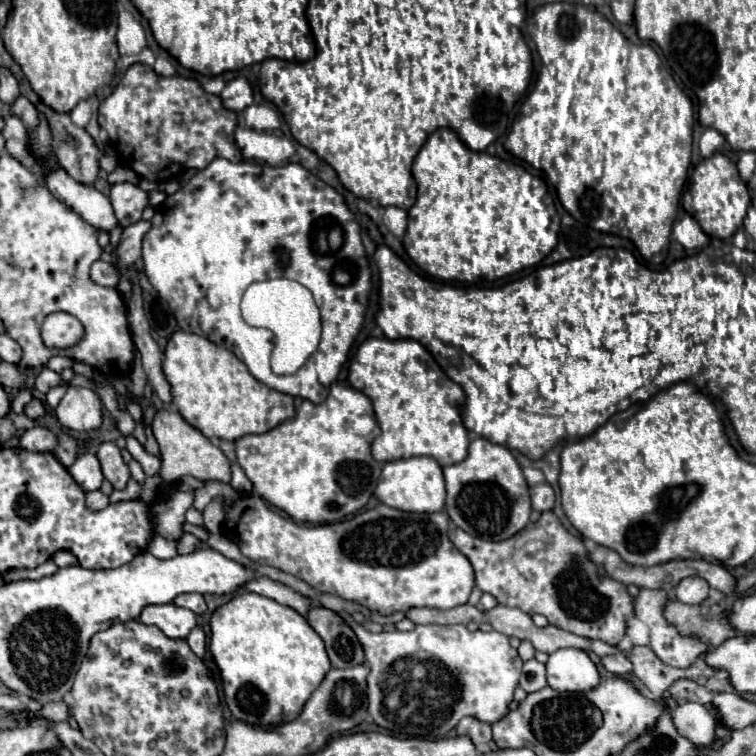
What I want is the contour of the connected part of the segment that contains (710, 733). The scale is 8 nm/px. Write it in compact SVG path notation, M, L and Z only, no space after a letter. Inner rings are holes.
M688 702L678 706L676 710L668 708L676 730L694 742L698 748L708 748L714 744L714 728L716 728L716 716L698 702Z

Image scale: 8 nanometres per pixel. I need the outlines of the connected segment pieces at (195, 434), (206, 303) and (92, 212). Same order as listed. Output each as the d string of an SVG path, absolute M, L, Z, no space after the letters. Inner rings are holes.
M158 410L154 420L152 420L152 430L154 430L154 438L160 446L160 456L162 456L160 478L164 482L174 484L176 480L180 480L186 474L194 476L198 480L218 480L218 482L224 482L224 484L230 482L230 460L198 428L190 426L180 416L180 412Z
M216 158L204 172L200 170L186 186L182 186L176 194L168 196L156 208L152 228L144 236L142 258L144 272L150 284L168 302L182 330L206 336L214 344L232 350L248 366L252 376L262 384L270 386L272 390L300 396L312 400L314 404L326 400L330 384L338 378L340 368L348 360L350 348L364 326L364 314L372 292L372 274L362 246L360 226L350 208L346 206L344 196L314 174L310 174L300 164L234 164L226 158ZM334 256L354 258L354 282L344 286L332 282L332 268L338 260ZM268 278L288 278L300 282L314 294L314 300L322 314L320 346L298 370L298 374L292 376L278 376L272 372L270 354L266 350L254 350L254 340L272 338L272 334L248 334L248 324L242 320L240 314L240 300L250 282Z
M58 166L58 170L46 178L46 188L54 194L54 198L76 210L94 228L110 232L118 224L108 196L94 186L82 186L82 182L74 182L74 178L70 178L62 166Z

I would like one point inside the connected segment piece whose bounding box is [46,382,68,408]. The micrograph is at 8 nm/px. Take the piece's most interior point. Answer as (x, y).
(53, 397)

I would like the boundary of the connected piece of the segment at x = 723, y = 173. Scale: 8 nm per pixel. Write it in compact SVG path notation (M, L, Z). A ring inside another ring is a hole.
M716 152L694 166L690 186L683 194L683 208L698 220L700 228L708 236L716 236L722 240L730 238L742 226L748 204L750 204L748 188L742 182L736 164L728 156Z

